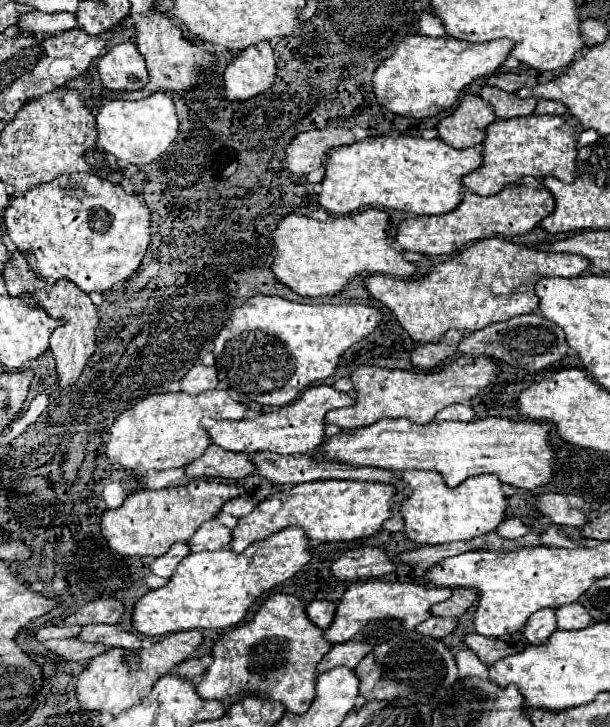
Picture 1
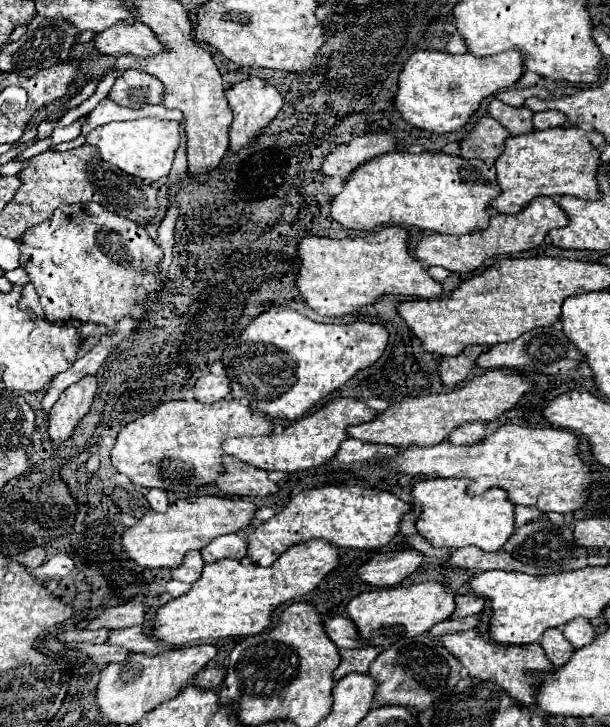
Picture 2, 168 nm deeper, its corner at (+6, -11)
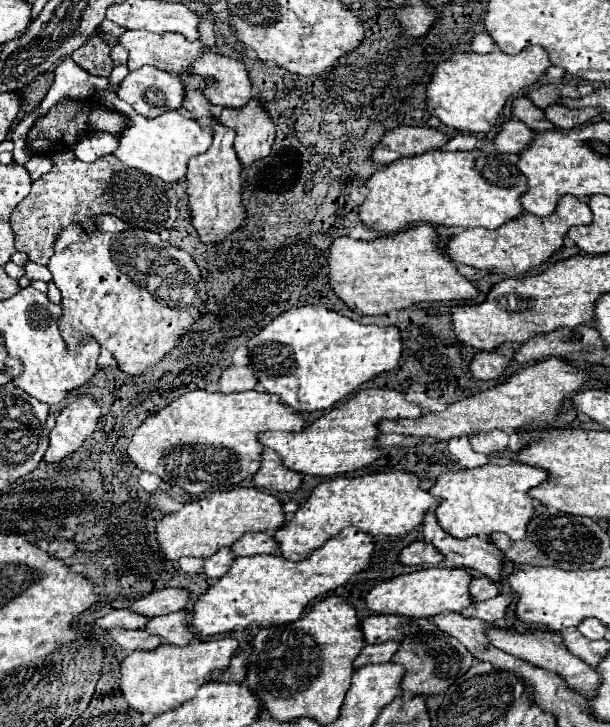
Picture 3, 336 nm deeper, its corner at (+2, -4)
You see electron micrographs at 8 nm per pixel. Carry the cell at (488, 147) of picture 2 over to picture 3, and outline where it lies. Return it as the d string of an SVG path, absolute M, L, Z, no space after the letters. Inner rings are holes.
M506 120L500 126L500 132L492 138L492 144L496 146L498 152L508 152L508 154L518 154L522 152L528 142L532 140L534 132L520 120Z

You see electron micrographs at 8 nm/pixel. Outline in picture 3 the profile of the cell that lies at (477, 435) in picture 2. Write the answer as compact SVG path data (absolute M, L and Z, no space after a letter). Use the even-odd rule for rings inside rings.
M496 430L496 432L482 432L476 436L470 436L470 444L474 452L484 452L484 454L494 454L498 450L508 448L508 432Z

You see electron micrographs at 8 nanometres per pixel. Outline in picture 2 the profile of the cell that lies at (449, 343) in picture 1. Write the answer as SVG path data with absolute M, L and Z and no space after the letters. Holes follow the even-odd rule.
M466 347L464 353L458 357L444 357L442 369L440 369L442 383L448 387L462 385L468 379L468 375L472 373L472 369L476 367L478 355L482 355L484 351L486 351L486 347Z

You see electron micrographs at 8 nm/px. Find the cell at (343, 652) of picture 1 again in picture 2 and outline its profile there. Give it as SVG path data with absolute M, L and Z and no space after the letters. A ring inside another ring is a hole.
M364 647L364 649L348 649L348 651L340 651L342 655L342 663L340 667L334 671L334 679L340 681L342 677L346 677L348 673L368 673L370 663L380 655L380 647Z

